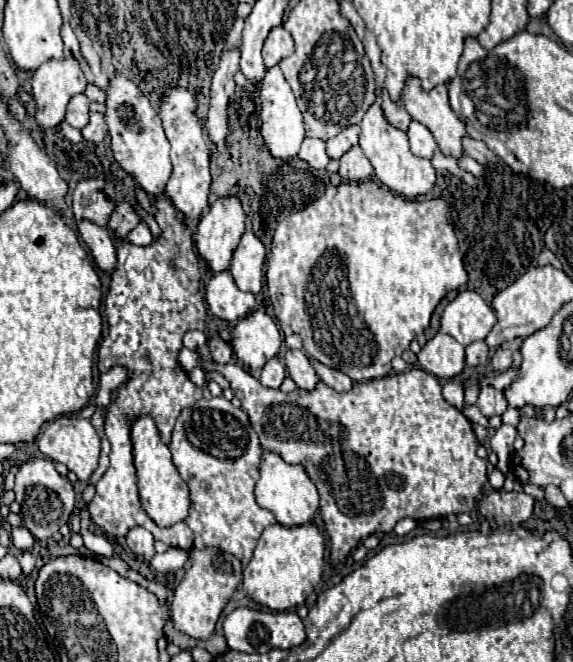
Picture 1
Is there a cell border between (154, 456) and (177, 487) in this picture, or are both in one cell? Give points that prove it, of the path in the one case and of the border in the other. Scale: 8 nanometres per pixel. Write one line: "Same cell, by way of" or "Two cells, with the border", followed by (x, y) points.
Same cell, by way of (163, 472)

